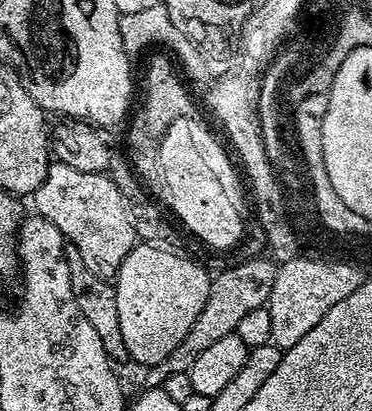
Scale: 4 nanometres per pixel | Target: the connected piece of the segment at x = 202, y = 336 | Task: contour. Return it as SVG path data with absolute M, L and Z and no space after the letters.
M264 258L249 259L231 269L223 270L219 275L212 276L207 301L199 313L199 317L195 317L195 325L191 325L187 337L183 337L183 341L179 341L179 345L175 345L175 349L171 349L171 353L167 353L167 357L163 357L163 361L159 361L144 372L146 388L164 385L171 373L189 372L191 365L195 365L198 357L214 341L234 334L237 325L247 313L268 302L274 278L277 276L277 267L270 258Z

